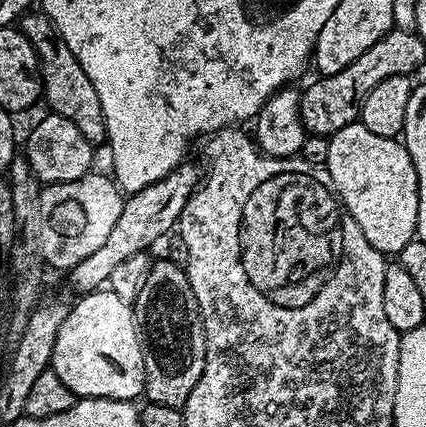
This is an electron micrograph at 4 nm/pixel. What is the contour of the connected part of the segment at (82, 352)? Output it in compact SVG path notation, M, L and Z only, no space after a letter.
M111 290L86 292L79 297L77 304L69 307L66 318L62 322L62 330L58 330L58 338L54 341L54 354L51 367L70 386L77 398L95 398L101 396L107 400L135 401L144 390L144 359L140 335L136 333L136 313L133 305L122 302L118 294Z

